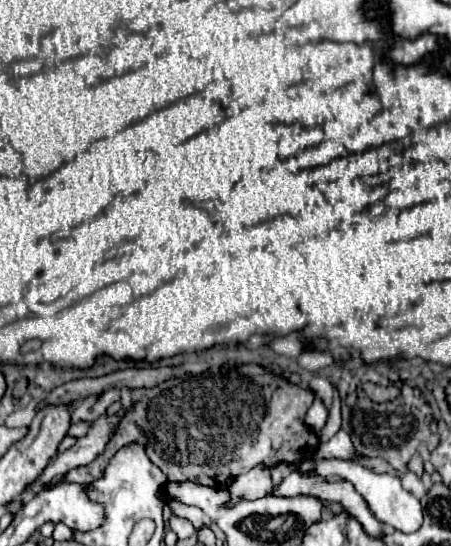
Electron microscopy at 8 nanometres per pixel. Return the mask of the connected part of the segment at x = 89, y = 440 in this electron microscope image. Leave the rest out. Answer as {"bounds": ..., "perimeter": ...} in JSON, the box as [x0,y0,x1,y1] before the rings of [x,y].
{"bounds":[32,413,122,493],"perimeter":[[[118,413],[112,419],[100,417],[94,423],[92,433],[76,439],[74,447],[70,447],[68,451],[64,451],[62,455],[56,455],[52,459],[52,463],[32,483],[32,491],[38,493],[42,489],[42,485],[46,485],[46,481],[54,481],[62,473],[66,473],[66,469],[74,469],[74,465],[88,465],[90,461],[94,461],[106,447],[106,429],[110,429],[110,425],[114,425],[114,421],[118,421],[118,417],[122,417],[122,413]]]}

